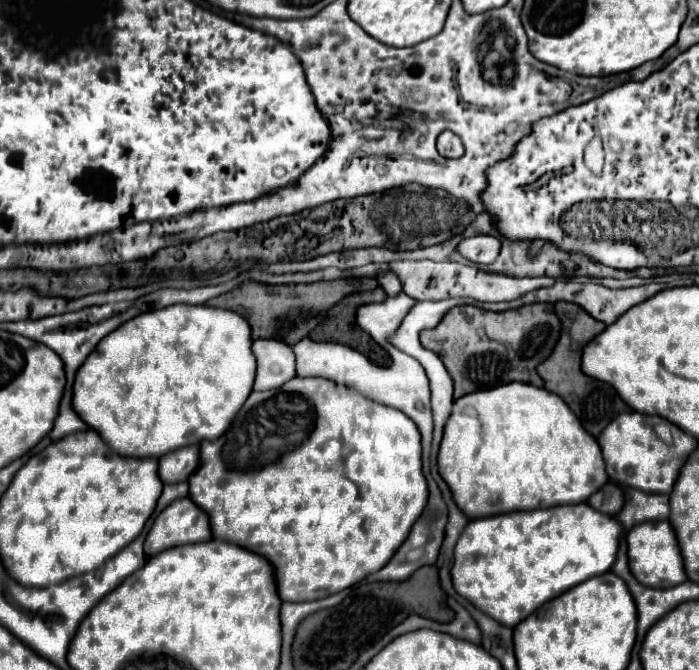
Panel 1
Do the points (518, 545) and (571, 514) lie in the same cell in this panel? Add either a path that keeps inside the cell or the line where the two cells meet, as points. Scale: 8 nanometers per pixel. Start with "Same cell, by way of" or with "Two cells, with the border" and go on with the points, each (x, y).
Same cell, by way of (534, 546), (563, 544)

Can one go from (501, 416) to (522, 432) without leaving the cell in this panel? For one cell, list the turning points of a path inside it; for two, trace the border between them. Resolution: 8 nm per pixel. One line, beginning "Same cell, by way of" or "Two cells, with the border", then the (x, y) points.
Same cell, by way of (512, 421)

